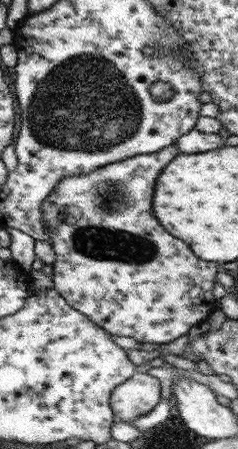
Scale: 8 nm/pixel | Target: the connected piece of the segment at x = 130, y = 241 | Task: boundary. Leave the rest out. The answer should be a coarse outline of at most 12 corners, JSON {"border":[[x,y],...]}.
{"border":[[178,152],[61,178],[53,288],[168,344],[219,309],[216,262],[152,210]]}

